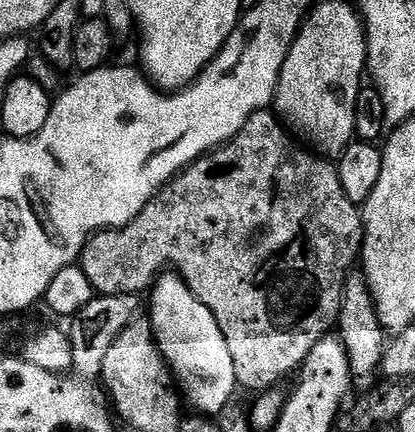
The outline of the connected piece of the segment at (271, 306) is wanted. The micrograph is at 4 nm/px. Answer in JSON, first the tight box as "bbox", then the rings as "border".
{"bbox":[78,111,364,394],"border":[[[271,111],[254,113],[234,134],[227,144],[221,144],[215,152],[201,156],[184,171],[178,173],[173,180],[164,185],[152,200],[126,226],[106,228],[88,238],[80,253],[78,266],[90,280],[93,293],[101,296],[135,296],[149,291],[148,268],[164,268],[173,264],[175,275],[181,276],[186,286],[196,295],[198,302],[214,314],[214,322],[218,322],[218,330],[222,330],[222,338],[226,338],[226,346],[230,350],[230,358],[234,361],[234,378],[241,389],[259,394],[277,387],[279,380],[295,373],[303,365],[304,360],[318,346],[323,336],[329,335],[337,327],[340,319],[340,307],[344,297],[344,281],[346,274],[353,271],[352,263],[362,256],[364,243],[364,218],[361,209],[350,198],[346,198],[346,190],[342,190],[342,182],[338,178],[336,164],[307,147],[301,146],[286,131],[283,123]]]}

